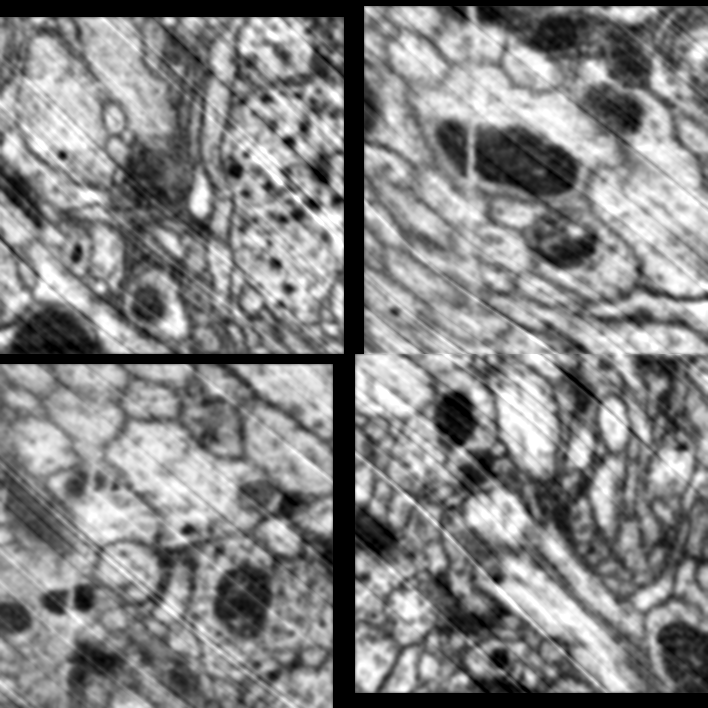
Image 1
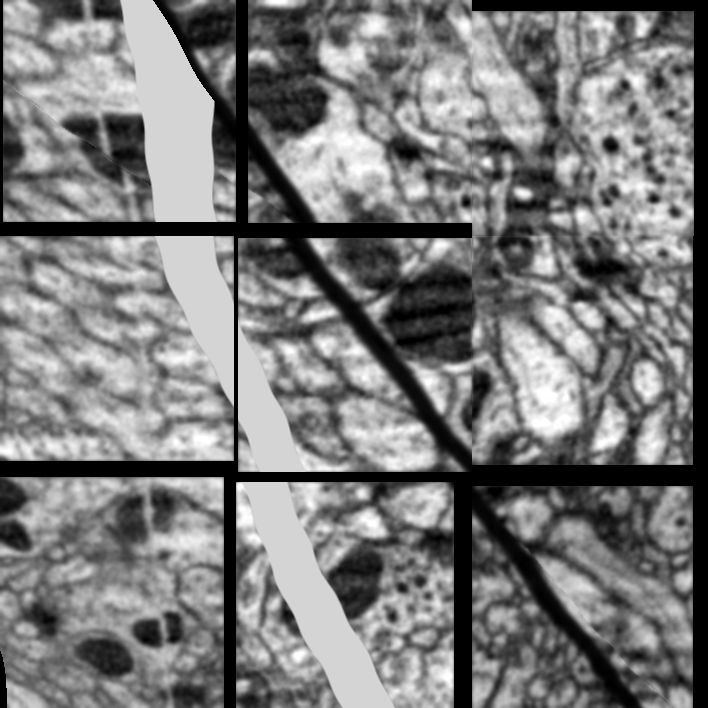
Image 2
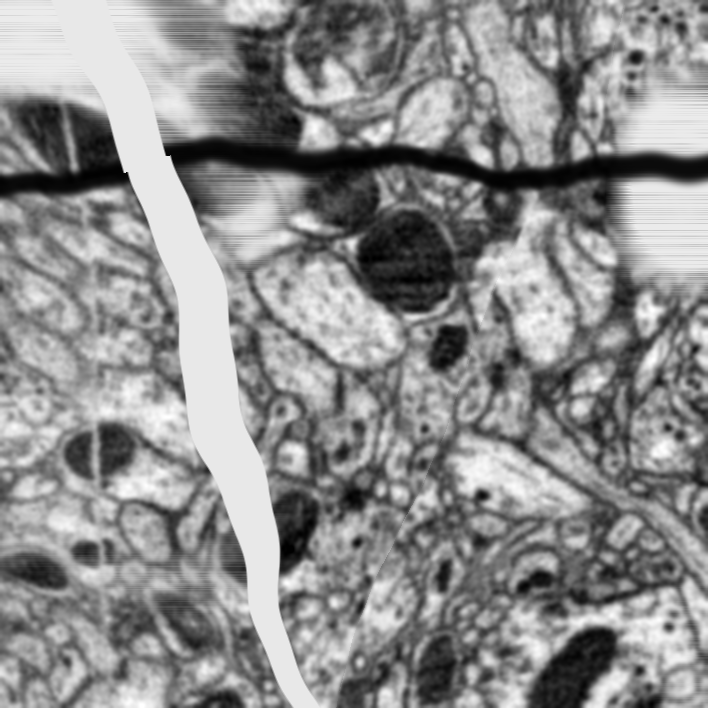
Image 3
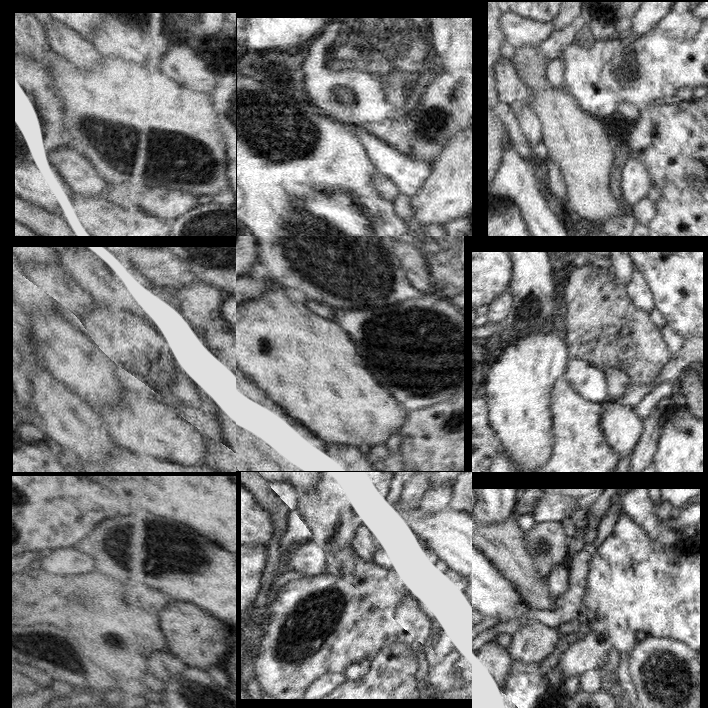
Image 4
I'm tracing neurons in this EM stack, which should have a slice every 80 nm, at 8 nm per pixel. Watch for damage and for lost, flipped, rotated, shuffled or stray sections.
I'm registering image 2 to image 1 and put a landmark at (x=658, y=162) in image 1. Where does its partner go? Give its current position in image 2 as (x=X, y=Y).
(x=336, y=153)

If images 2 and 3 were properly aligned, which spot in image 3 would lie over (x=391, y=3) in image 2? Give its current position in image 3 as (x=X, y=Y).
(x=371, y=28)

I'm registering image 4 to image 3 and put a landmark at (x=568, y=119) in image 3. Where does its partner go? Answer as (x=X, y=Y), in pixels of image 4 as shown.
(x=616, y=156)

